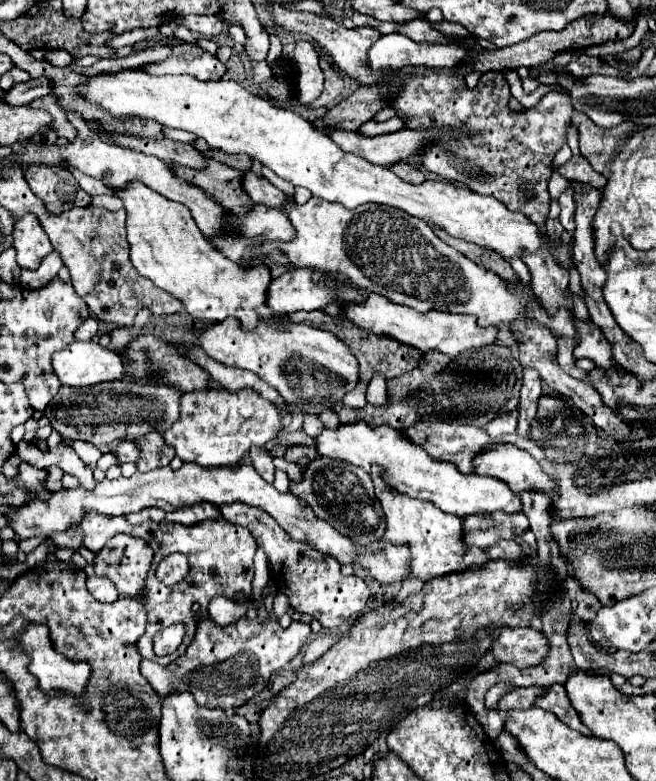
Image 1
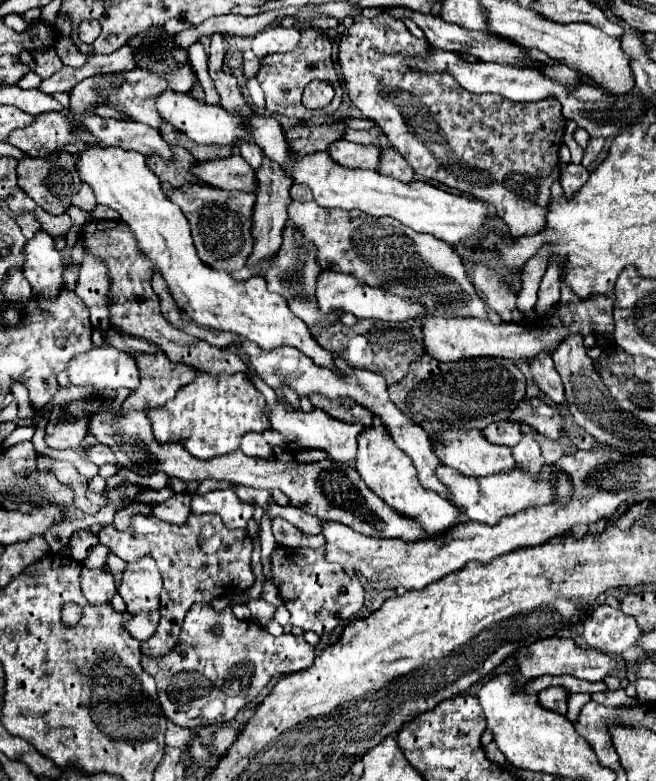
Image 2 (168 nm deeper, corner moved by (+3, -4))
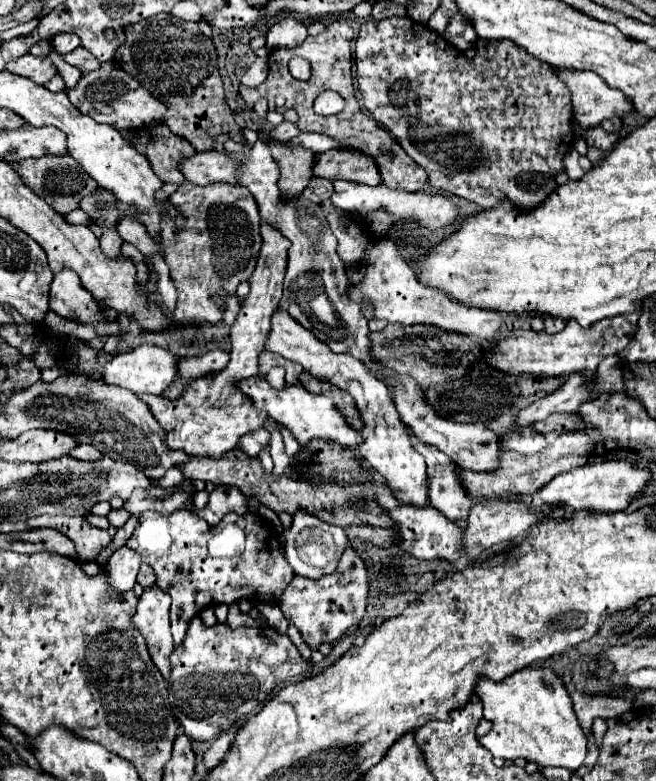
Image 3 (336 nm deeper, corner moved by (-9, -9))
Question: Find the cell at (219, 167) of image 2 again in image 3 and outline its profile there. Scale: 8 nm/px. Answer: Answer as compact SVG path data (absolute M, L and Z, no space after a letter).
M197 152L191 158L185 158L179 166L181 174L191 184L205 186L207 182L231 182L237 184L237 164L223 152Z

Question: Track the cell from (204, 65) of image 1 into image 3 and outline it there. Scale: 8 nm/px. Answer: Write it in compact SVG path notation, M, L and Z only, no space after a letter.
M105 62L99 66L99 70L85 74L75 88L67 90L67 96L71 104L81 110L81 114L91 116L95 122L111 124L117 130L155 126L165 114L165 104L153 98L135 78L117 66L117 62Z

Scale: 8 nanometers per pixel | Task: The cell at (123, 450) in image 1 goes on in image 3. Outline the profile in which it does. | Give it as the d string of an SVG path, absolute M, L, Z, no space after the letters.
M77 446L73 452L69 452L73 458L77 458L77 460L97 460L97 458L101 458L103 454L99 454L93 446Z

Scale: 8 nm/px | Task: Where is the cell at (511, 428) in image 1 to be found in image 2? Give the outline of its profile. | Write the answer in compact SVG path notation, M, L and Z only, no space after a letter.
M497 421L483 429L483 435L487 441L493 441L495 445L507 445L513 447L521 439L521 423L515 421Z

